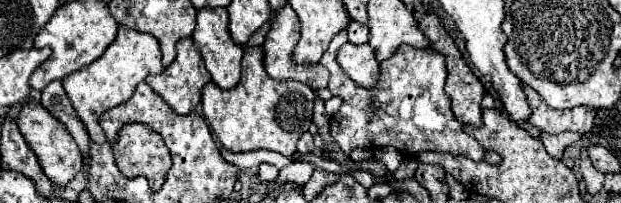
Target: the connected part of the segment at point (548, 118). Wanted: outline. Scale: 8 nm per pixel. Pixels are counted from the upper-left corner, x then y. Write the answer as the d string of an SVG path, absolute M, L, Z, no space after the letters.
M523 86L523 92L527 94L527 102L531 106L531 116L529 116L529 124L533 124L535 128L543 130L543 132L579 132L585 134L593 128L593 120L595 120L595 110L589 106L575 106L575 108L563 108L563 110L555 110L549 104L545 104L545 100L531 90L529 86Z

